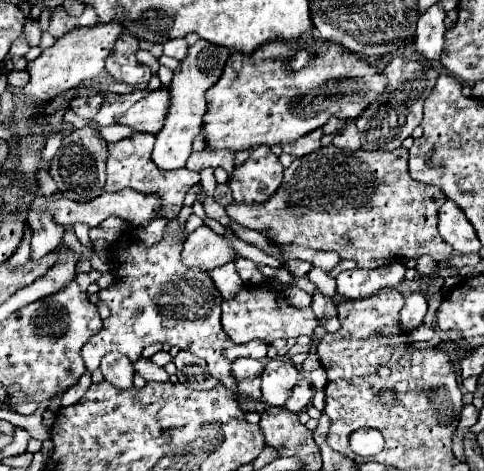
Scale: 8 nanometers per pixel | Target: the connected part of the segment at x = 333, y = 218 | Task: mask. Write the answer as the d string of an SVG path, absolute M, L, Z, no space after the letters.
M328 145L294 159L294 163L284 169L282 189L278 189L266 205L232 203L226 207L226 213L240 225L274 237L282 247L300 245L314 251L336 251L342 259L356 261L360 269L376 269L388 265L390 261L418 259L422 255L430 255L436 261L448 261L452 249L438 233L438 209L444 201L446 197L438 191L438 187L422 185L410 177L404 147L398 147L392 153L368 153L364 149L344 151Z

